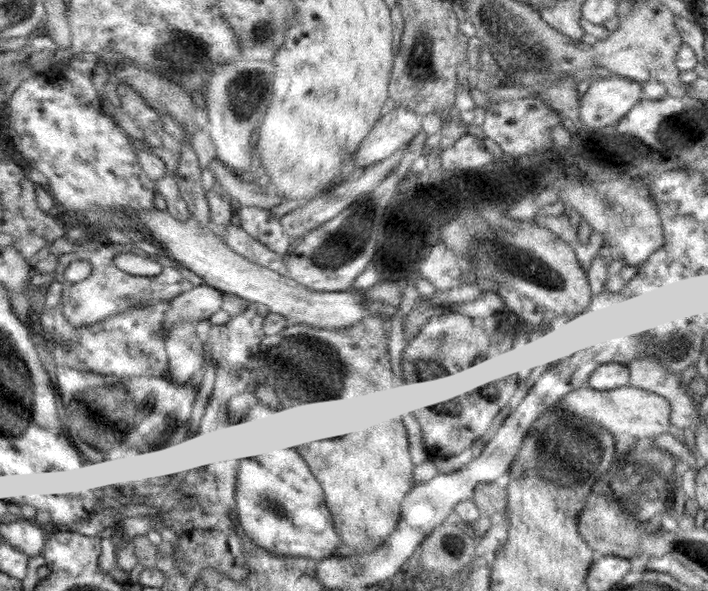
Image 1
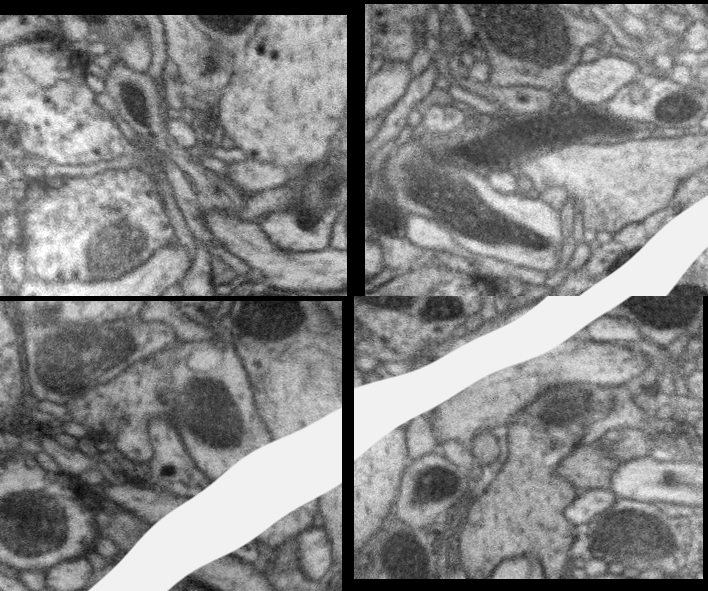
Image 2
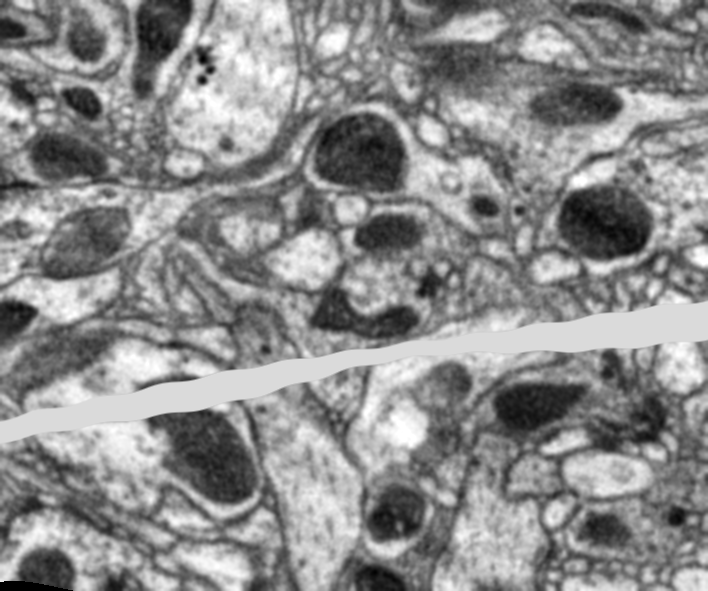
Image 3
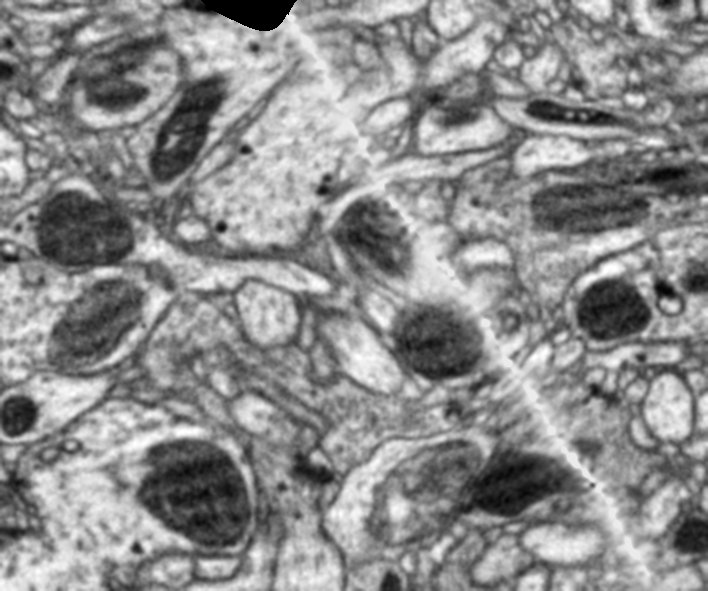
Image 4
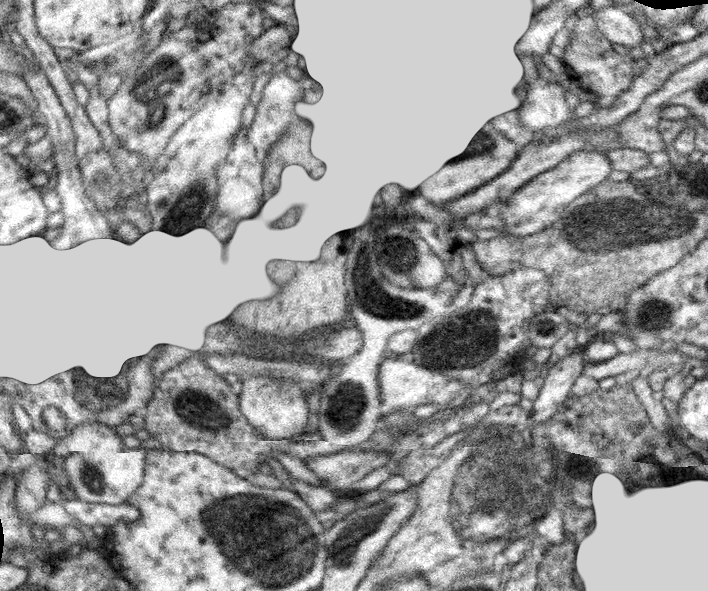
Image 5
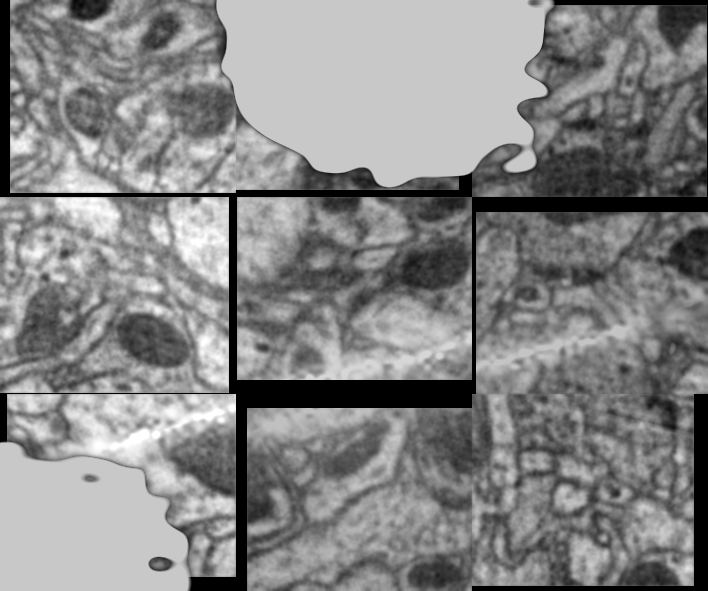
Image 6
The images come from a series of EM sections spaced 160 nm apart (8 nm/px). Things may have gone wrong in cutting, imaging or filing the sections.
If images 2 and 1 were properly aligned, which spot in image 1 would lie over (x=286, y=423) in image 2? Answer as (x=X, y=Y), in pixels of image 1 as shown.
(x=339, y=514)

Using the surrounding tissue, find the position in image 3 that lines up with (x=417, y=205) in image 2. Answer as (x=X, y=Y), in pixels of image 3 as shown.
(x=353, y=180)

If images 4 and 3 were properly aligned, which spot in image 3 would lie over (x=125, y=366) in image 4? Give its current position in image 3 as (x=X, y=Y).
(x=105, y=280)

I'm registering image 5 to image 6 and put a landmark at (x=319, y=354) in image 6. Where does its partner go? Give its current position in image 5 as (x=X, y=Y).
(x=359, y=425)

